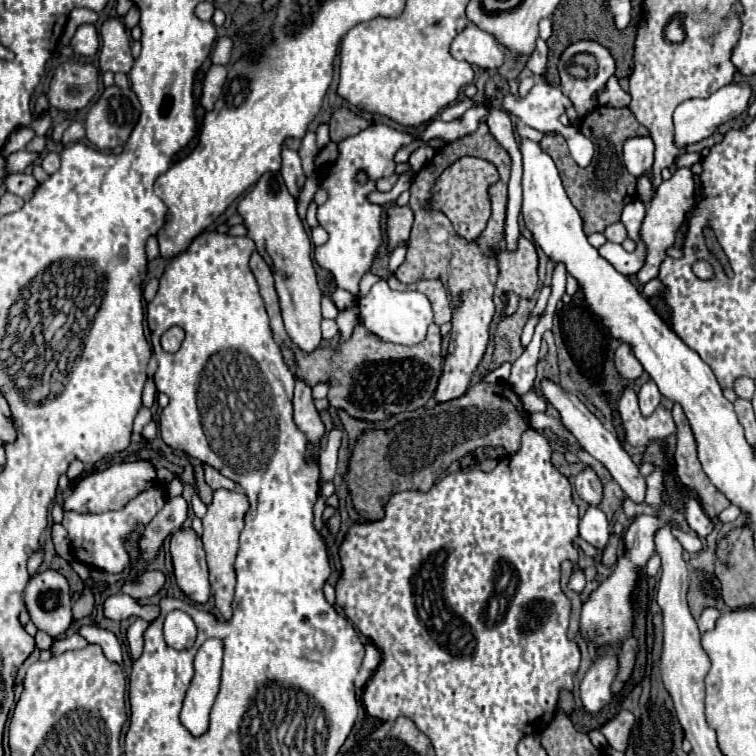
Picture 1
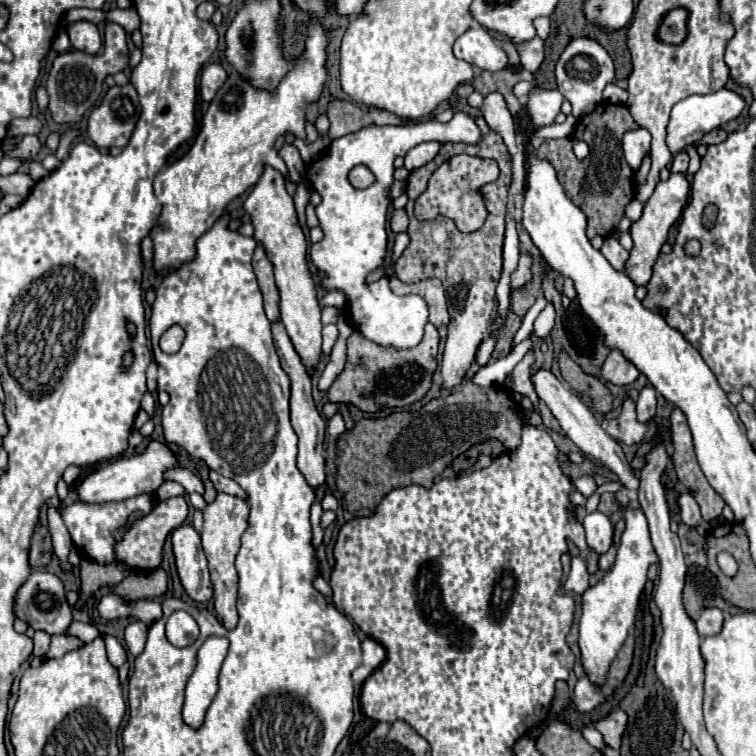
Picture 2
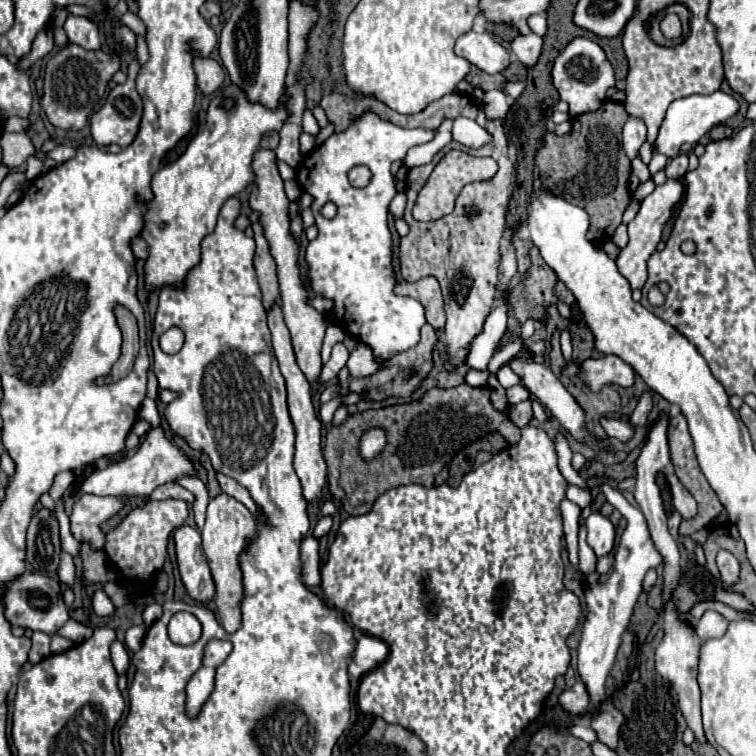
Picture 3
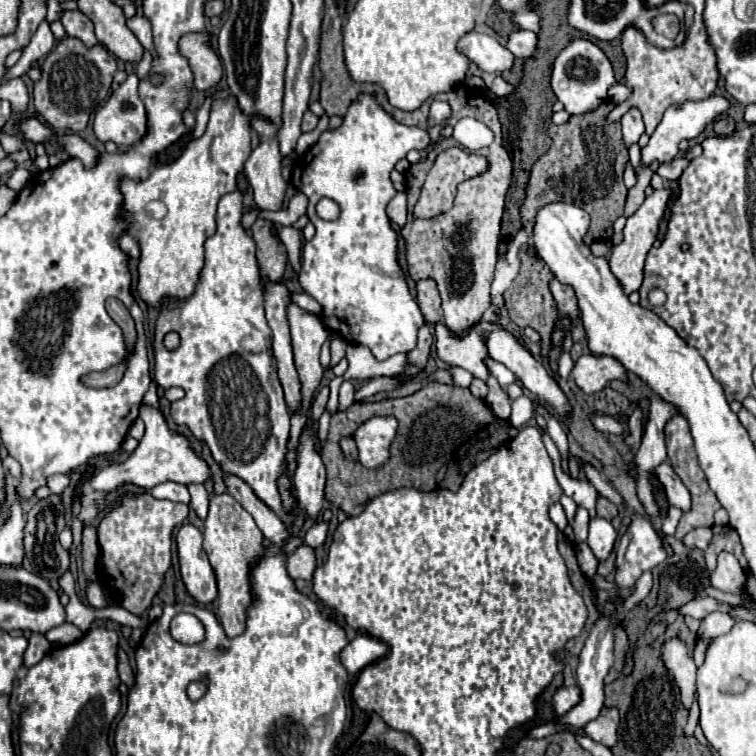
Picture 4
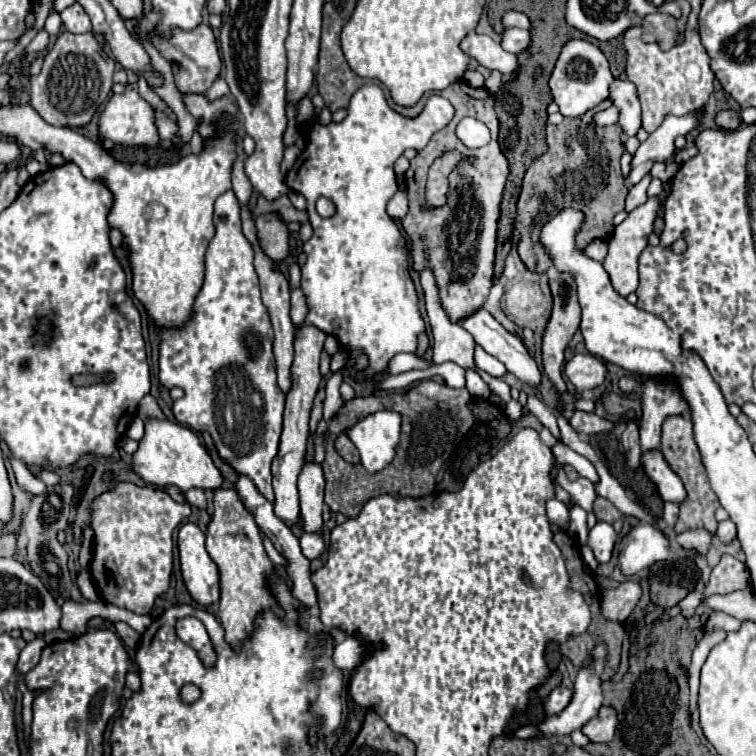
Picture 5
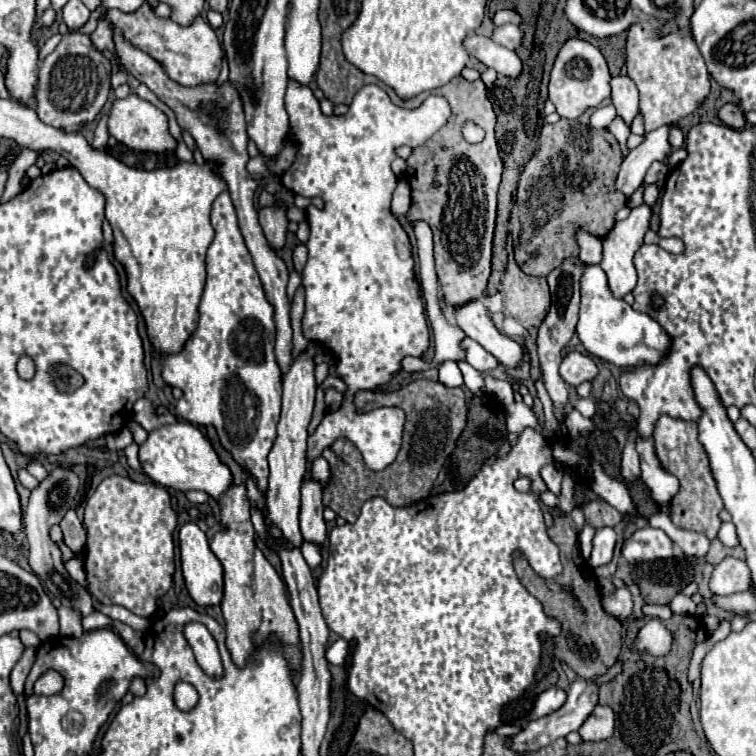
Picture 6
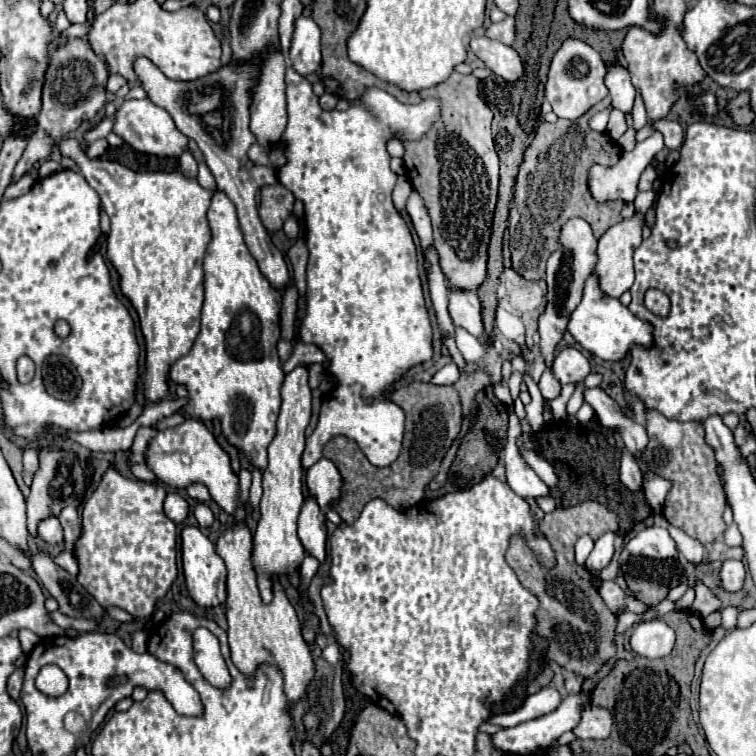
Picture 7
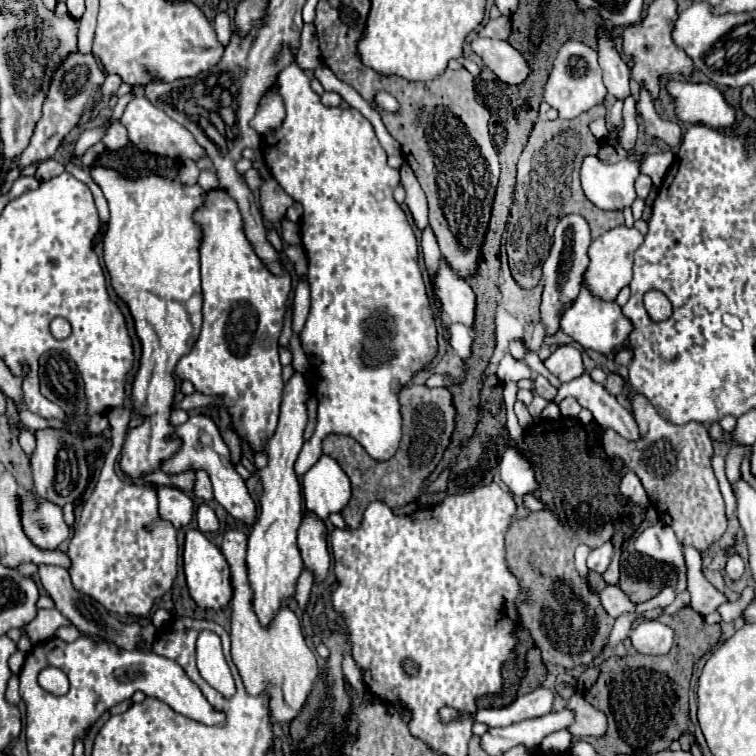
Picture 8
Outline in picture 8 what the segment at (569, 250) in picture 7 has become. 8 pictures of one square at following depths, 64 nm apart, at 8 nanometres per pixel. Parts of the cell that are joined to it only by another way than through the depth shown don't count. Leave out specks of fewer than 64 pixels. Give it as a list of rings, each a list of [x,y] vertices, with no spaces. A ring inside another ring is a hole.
[[[566,214],[556,230],[554,230],[554,244],[552,250],[544,262],[542,270],[542,320],[546,326],[546,334],[554,334],[558,330],[560,314],[576,300],[580,288],[582,288],[582,274],[588,266],[588,246],[590,246],[590,228],[588,222],[580,214]],[[539,375],[534,380],[534,394],[543,397],[546,400],[553,400],[558,392],[545,377]]]

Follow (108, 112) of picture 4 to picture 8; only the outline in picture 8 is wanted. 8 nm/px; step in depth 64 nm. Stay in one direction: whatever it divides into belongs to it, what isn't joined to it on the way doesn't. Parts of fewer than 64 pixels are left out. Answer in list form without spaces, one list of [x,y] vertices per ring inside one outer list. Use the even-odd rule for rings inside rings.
[[[144,96],[132,98],[120,120],[128,128],[130,142],[136,144],[140,150],[146,150],[146,152],[152,152],[152,154],[158,154],[158,156],[170,156],[170,158],[194,160],[194,162],[198,162],[200,158],[206,158],[208,156],[204,152],[204,148],[200,148],[200,144],[196,144],[192,132],[188,132],[182,124],[174,122],[160,108],[156,108],[154,104],[150,104],[150,100],[144,98]]]

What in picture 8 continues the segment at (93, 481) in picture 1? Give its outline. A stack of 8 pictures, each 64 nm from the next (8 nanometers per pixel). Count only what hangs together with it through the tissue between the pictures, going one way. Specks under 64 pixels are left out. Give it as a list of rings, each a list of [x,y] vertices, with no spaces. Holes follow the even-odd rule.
[[[194,414],[188,418],[188,422],[184,422],[182,426],[176,426],[176,436],[182,438],[182,446],[170,460],[166,460],[162,464],[162,470],[164,472],[182,472],[186,468],[192,468],[192,470],[204,468],[210,474],[216,502],[222,504],[228,510],[228,514],[232,514],[236,520],[254,524],[256,516],[258,516],[258,508],[246,488],[244,478],[234,470],[232,460],[230,460],[230,450],[224,444],[214,420],[208,414]]]

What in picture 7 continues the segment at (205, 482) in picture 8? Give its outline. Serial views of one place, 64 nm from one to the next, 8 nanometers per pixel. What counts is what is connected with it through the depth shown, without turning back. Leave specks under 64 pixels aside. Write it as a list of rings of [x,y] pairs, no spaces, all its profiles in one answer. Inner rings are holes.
[[[196,482],[196,484],[188,486],[188,488],[186,488],[186,492],[188,492],[188,496],[190,496],[190,498],[200,500],[200,502],[210,502],[210,500],[212,500],[210,496],[204,496],[204,494],[206,494],[206,488],[204,488],[204,484],[200,484],[200,482]]]

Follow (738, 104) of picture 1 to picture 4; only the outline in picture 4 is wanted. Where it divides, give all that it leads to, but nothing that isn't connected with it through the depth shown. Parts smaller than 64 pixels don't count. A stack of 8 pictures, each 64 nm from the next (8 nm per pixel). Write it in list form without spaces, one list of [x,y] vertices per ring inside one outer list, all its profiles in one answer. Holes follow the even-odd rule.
[[[710,96],[706,100],[700,102],[684,102],[682,106],[670,106],[662,118],[662,122],[658,124],[658,128],[654,130],[654,134],[650,136],[650,142],[640,150],[642,154],[642,166],[650,166],[652,162],[670,162],[676,154],[678,154],[678,142],[680,140],[692,140],[696,138],[710,120],[724,116],[728,108],[728,102],[722,96]]]

